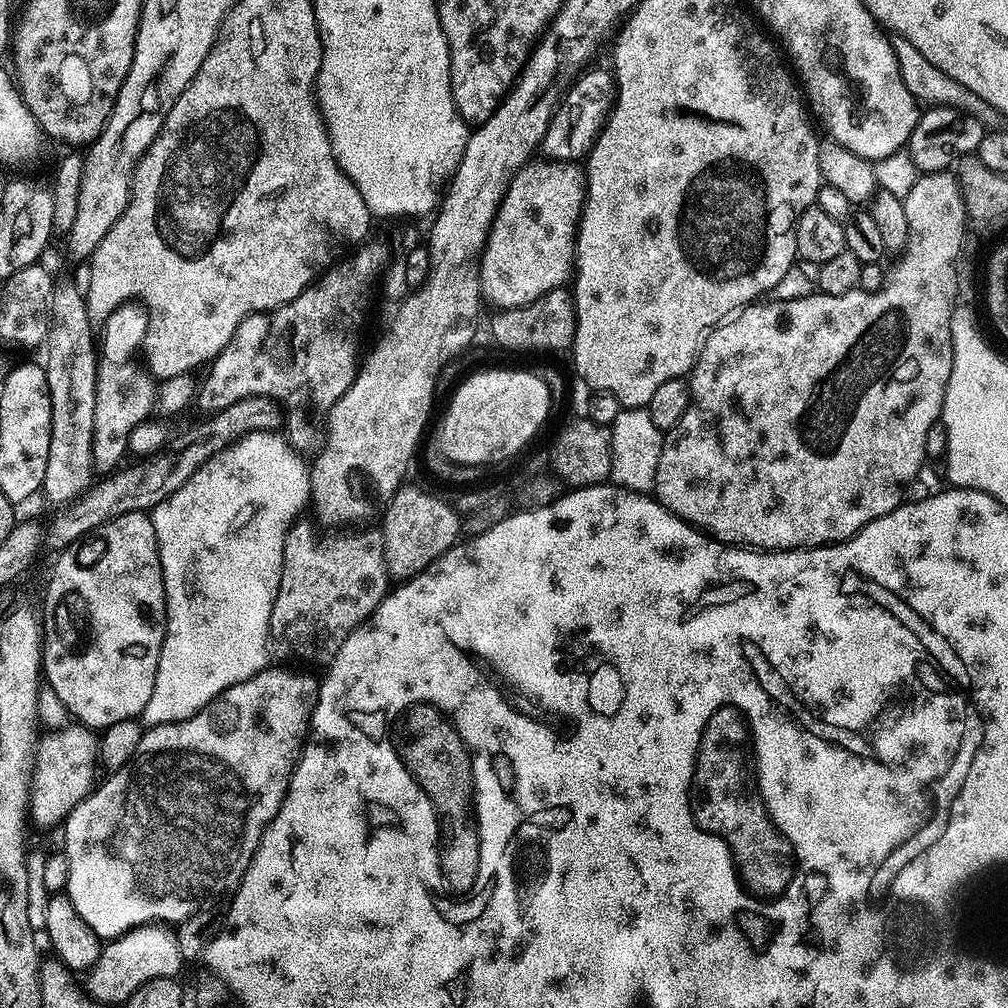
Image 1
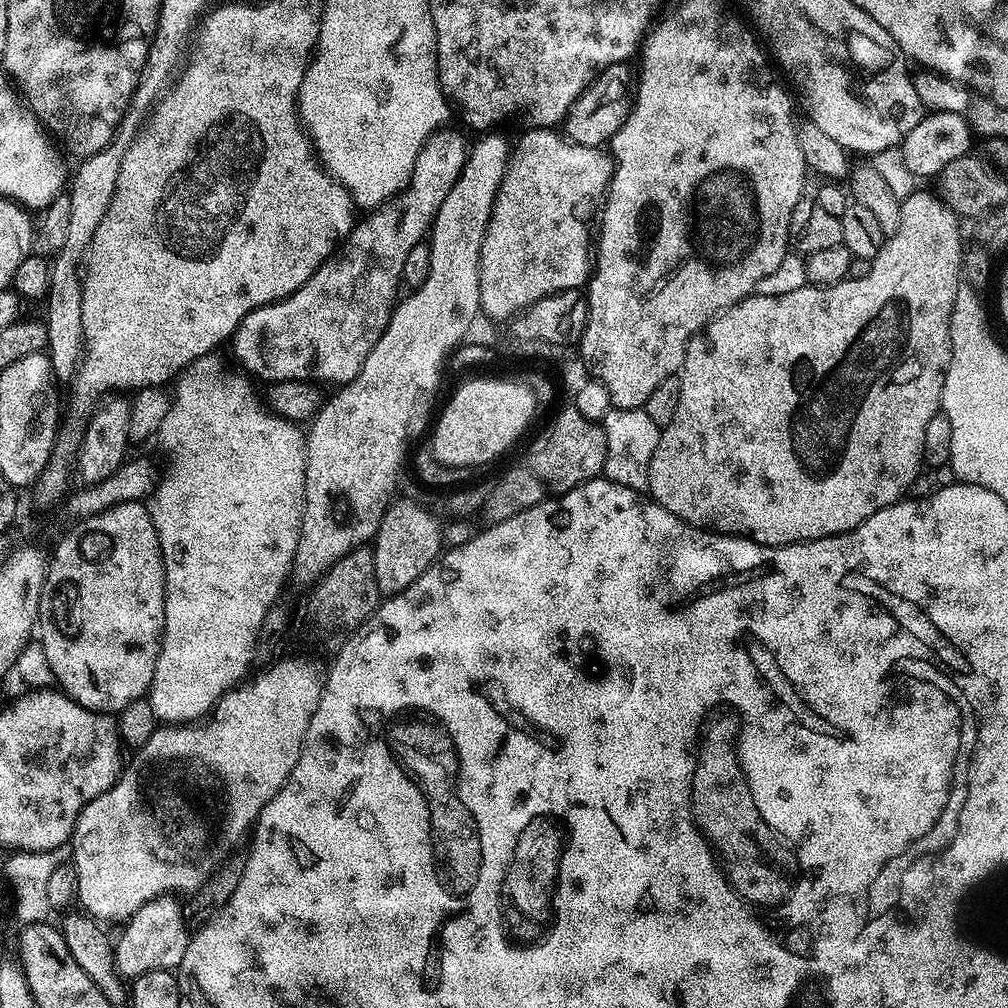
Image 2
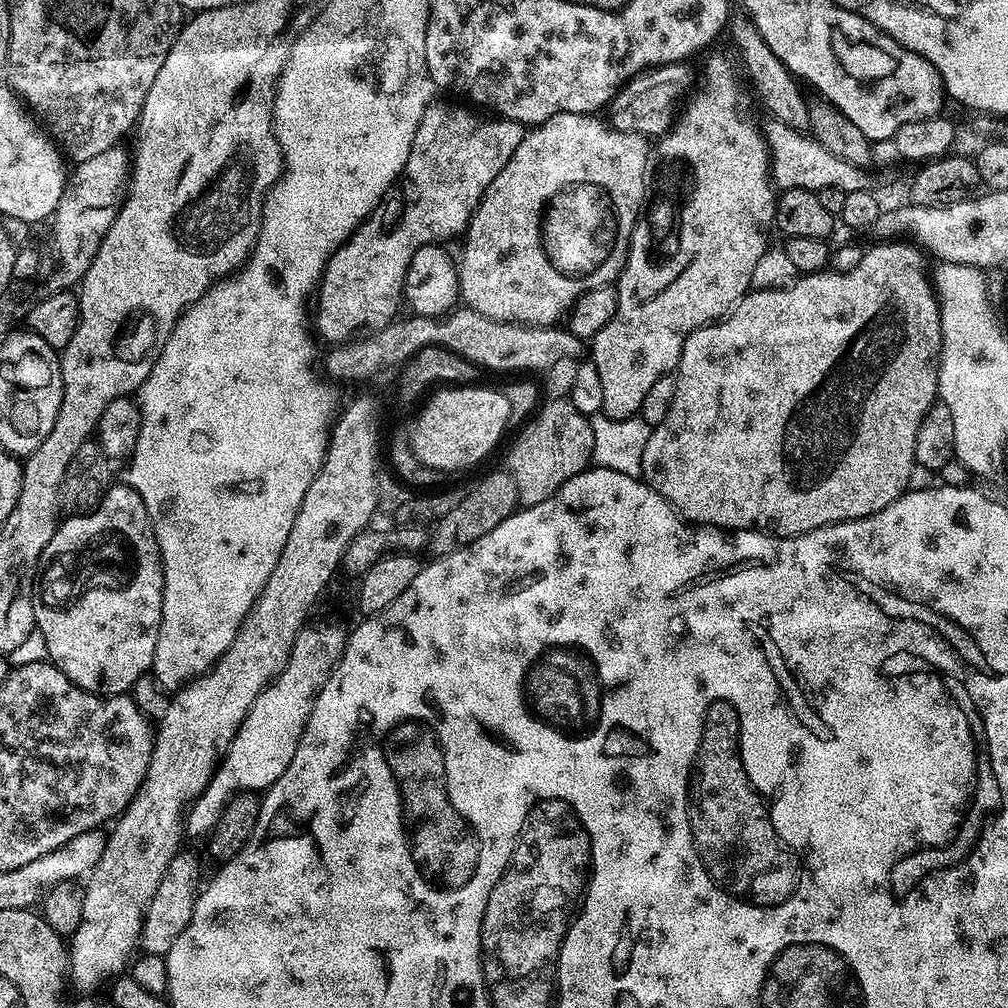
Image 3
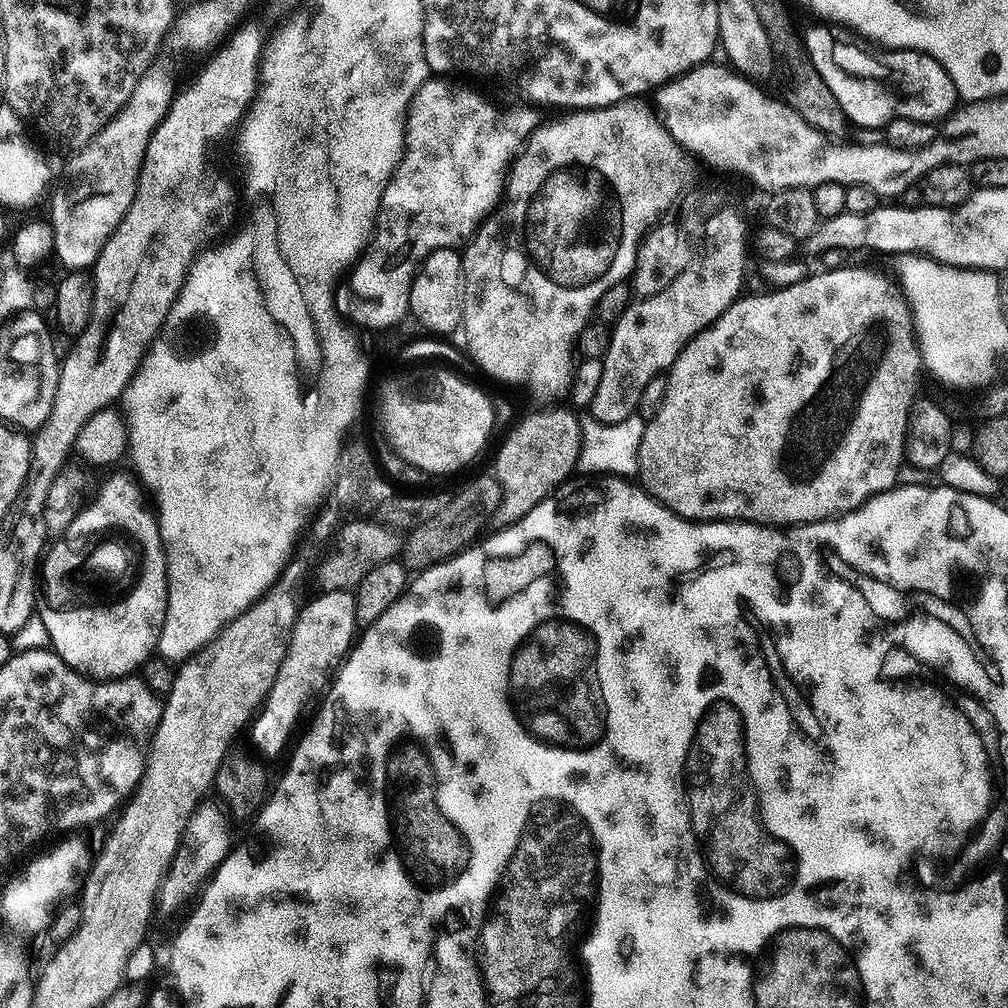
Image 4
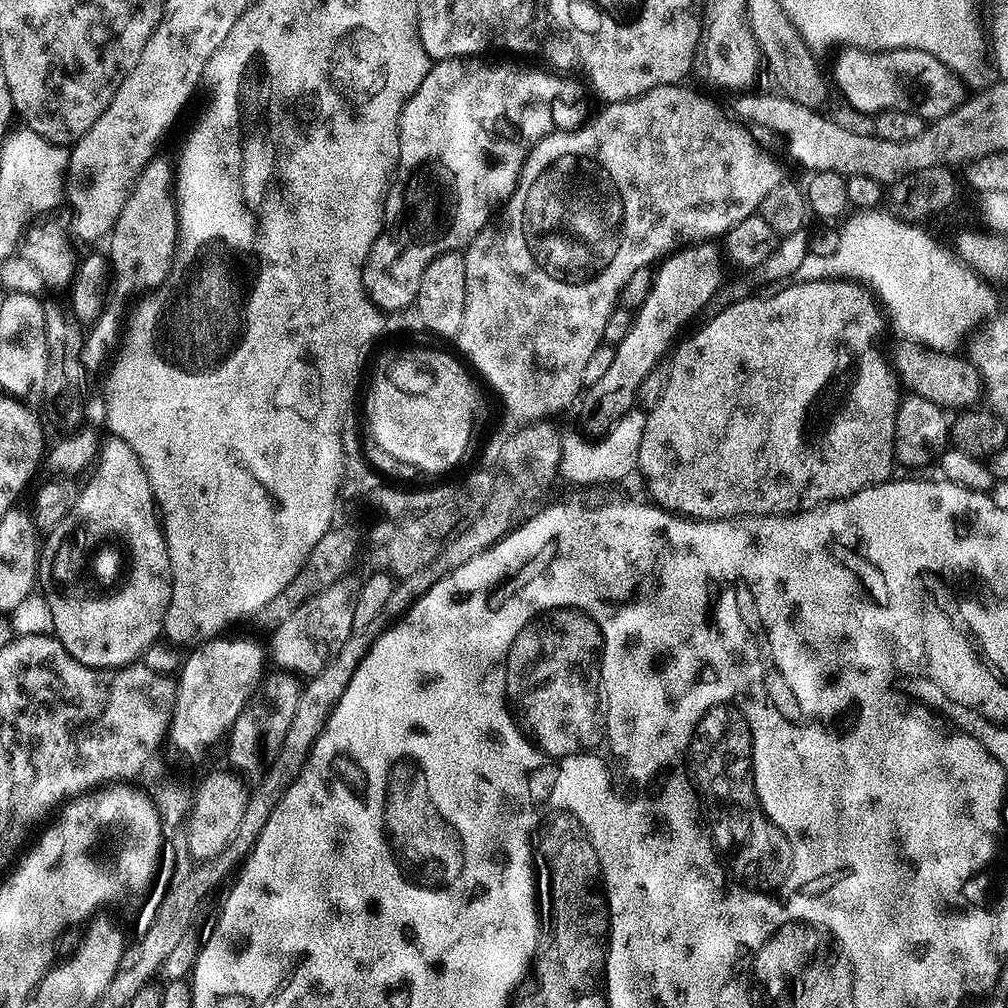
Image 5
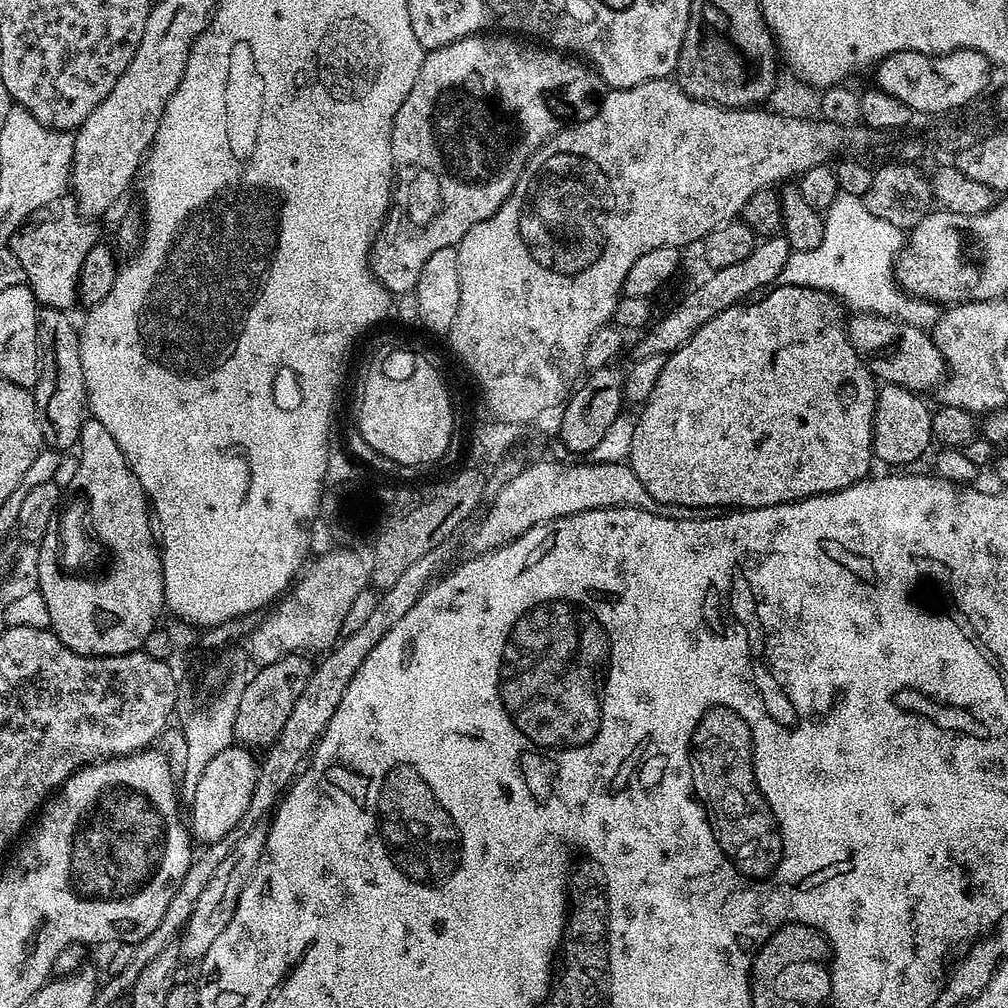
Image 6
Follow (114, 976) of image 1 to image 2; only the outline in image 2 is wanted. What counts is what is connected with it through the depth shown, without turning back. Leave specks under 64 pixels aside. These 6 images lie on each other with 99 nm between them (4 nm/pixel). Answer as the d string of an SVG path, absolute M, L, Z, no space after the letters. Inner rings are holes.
M172 894L156 896L146 901L123 925L124 933L114 940L116 969L125 978L135 978L150 970L176 970L186 954L190 939L190 924L186 919L186 908Z

